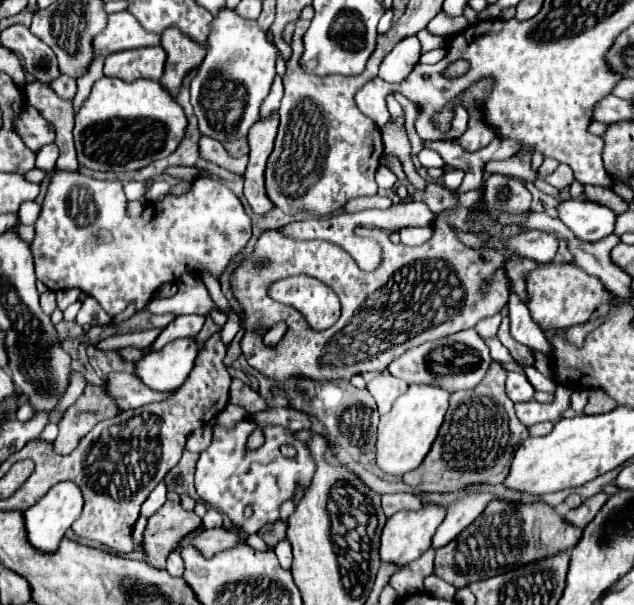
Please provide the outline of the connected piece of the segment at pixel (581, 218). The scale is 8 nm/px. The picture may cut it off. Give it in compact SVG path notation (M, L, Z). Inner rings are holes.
M566 199L556 205L558 219L584 241L598 241L614 231L616 215L598 203L586 199Z

